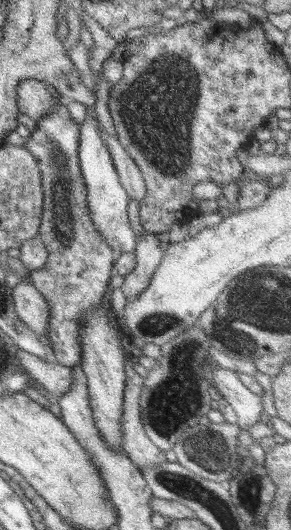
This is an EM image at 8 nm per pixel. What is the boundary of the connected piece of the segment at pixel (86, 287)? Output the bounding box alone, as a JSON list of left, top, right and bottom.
[24,92,117,367]

